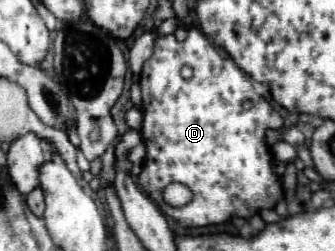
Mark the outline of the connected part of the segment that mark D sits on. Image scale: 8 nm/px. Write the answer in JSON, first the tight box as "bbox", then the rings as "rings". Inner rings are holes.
{"bbox":[138,29,284,227],"rings":[[[190,29],[186,41],[182,43],[178,43],[174,35],[156,37],[154,53],[144,63],[140,73],[140,87],[144,99],[142,137],[148,155],[138,181],[142,189],[158,203],[164,215],[176,219],[182,227],[204,227],[224,223],[232,215],[250,217],[260,209],[274,209],[284,191],[280,177],[272,173],[272,153],[264,143],[264,133],[268,129],[280,129],[282,117],[254,91],[250,77],[232,59],[224,59],[216,53],[206,35],[198,29]],[[170,183],[188,185],[194,199],[184,207],[166,205],[162,191]]]}

